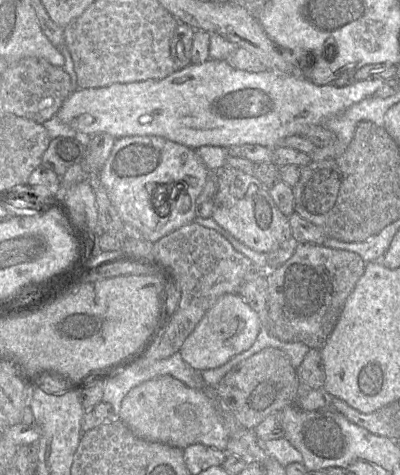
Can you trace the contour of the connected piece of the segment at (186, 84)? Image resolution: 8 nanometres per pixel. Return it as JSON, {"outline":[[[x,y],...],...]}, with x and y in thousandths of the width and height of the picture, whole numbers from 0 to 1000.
{"outline":[[[523,124],[505,135],[475,135],[440,147],[408,166],[193,187],[158,213],[140,242],[153,257],[178,265],[208,288],[248,280],[275,282],[290,293],[315,286],[398,286],[480,314],[605,305],[653,305],[685,314],[715,288],[753,284],[778,265],[803,263],[883,219],[935,202],[958,173],[950,166],[918,166],[888,171],[863,183],[790,179],[763,162],[708,158],[680,147],[625,154],[588,145],[560,126]]]}

